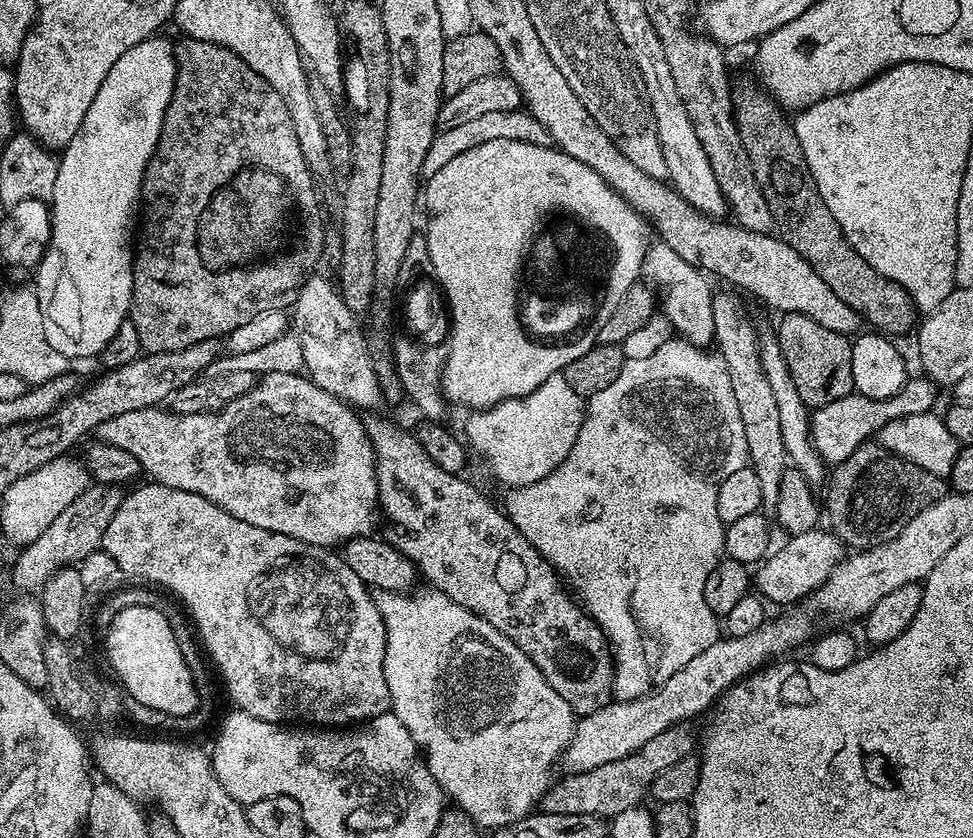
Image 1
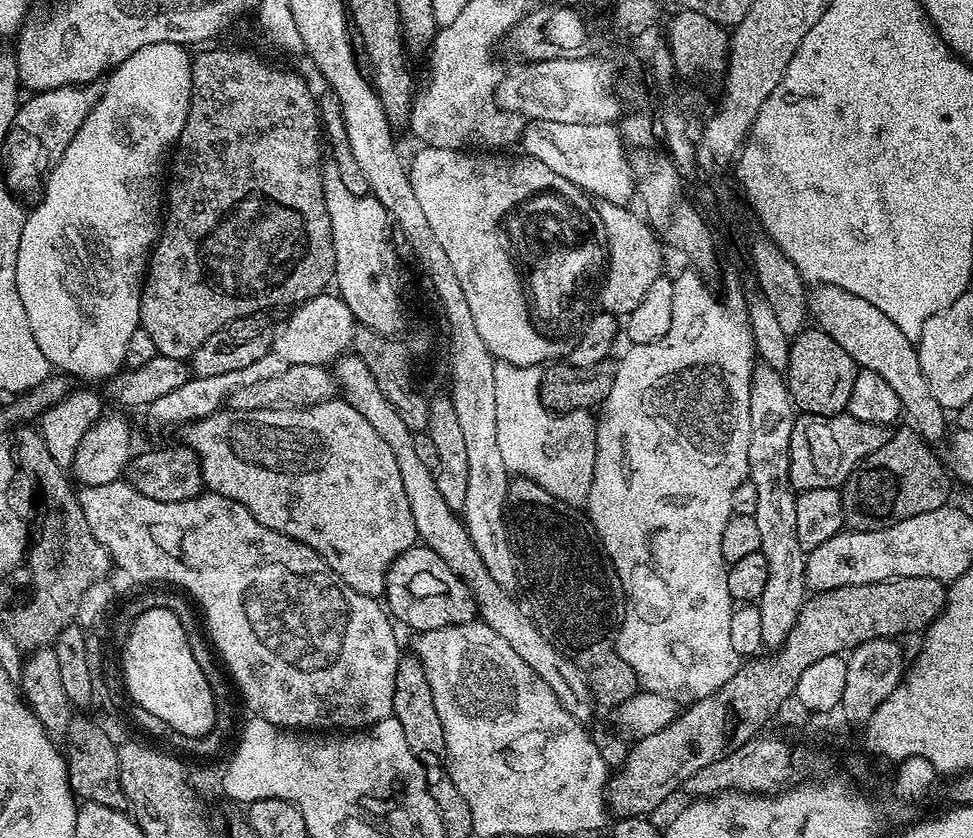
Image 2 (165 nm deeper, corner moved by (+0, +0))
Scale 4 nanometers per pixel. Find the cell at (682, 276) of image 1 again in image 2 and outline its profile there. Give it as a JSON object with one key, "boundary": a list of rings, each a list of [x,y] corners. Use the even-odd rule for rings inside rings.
{"boundary":[[[596,200],[595,206],[606,241],[606,271],[602,276],[604,286],[598,290],[598,304],[600,300],[599,307],[603,311],[624,318],[634,310],[634,306],[638,306],[638,302],[642,302],[646,290],[650,290],[650,286],[654,286],[656,279],[665,271],[665,249],[651,224],[639,211],[631,212],[631,207],[609,200]]]}

